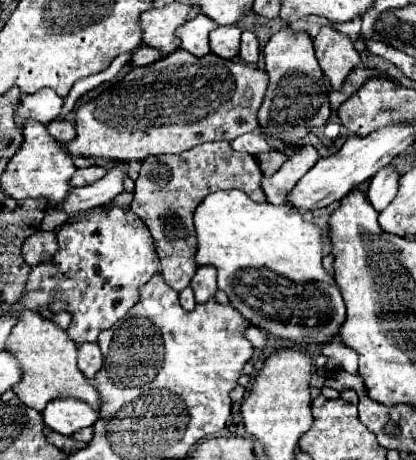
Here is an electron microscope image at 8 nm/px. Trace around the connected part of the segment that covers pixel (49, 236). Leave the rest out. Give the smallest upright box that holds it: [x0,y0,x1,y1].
[23,231,57,265]

